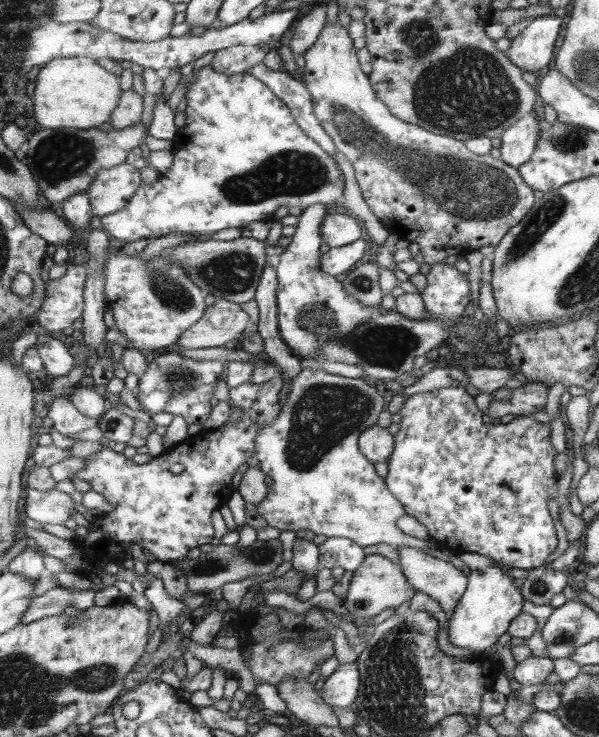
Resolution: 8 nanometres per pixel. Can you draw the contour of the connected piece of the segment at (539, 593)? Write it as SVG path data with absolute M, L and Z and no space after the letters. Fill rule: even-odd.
M550 564L528 569L528 576L521 587L524 590L524 599L535 605L550 605L556 594L562 594L568 586L568 577L564 571L548 569Z

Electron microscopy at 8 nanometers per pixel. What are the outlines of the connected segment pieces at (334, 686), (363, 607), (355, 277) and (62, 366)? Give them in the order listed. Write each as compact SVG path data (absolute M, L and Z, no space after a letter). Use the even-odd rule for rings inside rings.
M355 662L338 664L333 674L324 682L320 694L326 704L348 708L358 696L359 683L359 671Z
M368 554L354 571L343 605L357 618L358 624L371 628L369 623L372 618L386 608L398 608L403 602L410 601L415 592L416 590L410 586L398 564L380 554Z
M374 261L367 262L358 266L355 270L348 272L347 277L343 280L344 290L349 295L354 294L355 298L362 302L364 306L379 306L384 293L380 289L380 266Z
M50 338L49 342L36 343L35 346L43 360L47 376L50 378L64 376L76 365L68 346L58 339Z

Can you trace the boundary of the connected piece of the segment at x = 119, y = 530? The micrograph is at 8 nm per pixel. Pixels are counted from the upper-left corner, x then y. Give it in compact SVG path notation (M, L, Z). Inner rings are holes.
M282 375L264 382L264 384L254 384L252 381L243 383L237 387L229 388L230 400L226 402L230 405L238 406L244 415L240 424L230 423L229 420L220 428L210 431L203 430L194 437L188 437L183 442L166 449L157 457L154 457L147 464L136 464L132 459L127 459L124 454L115 452L110 448L104 447L95 454L83 458L83 466L75 473L70 481L80 479L90 483L92 491L102 494L108 504L114 506L114 511L100 513L88 524L88 536L78 538L73 544L75 547L75 556L61 560L66 572L72 572L87 578L90 578L92 572L92 562L104 558L107 561L117 561L118 559L130 553L130 545L138 545L141 549L146 549L152 553L156 561L170 563L187 556L190 548L200 547L200 544L212 544L214 540L214 528L210 522L212 512L228 502L228 486L238 470L246 462L246 458L255 454L255 438L258 437L257 431L263 428L266 422L271 422L280 414L280 399L284 380ZM174 463L184 465L184 471L181 474L174 475L169 471Z

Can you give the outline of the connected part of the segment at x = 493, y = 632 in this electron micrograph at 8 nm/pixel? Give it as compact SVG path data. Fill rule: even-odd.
M474 552L461 553L463 564L471 569L467 590L459 600L455 612L448 618L449 642L460 648L469 648L475 655L497 644L498 638L506 633L511 622L519 616L524 606L520 588L514 584L514 577L504 574L490 558Z

